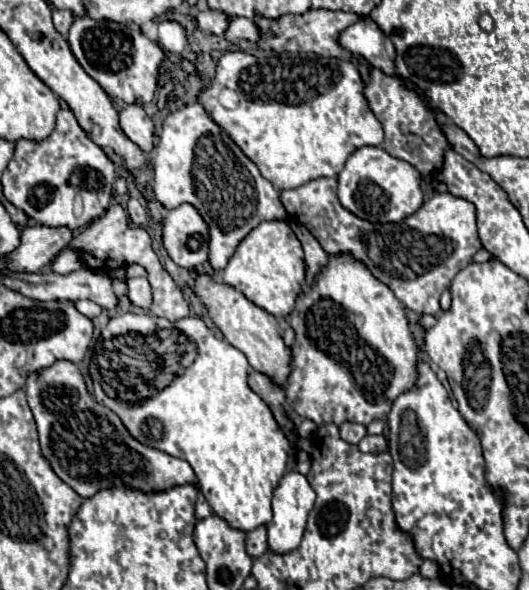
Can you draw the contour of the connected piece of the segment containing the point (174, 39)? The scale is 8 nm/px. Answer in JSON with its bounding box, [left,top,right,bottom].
[158,19,188,55]

